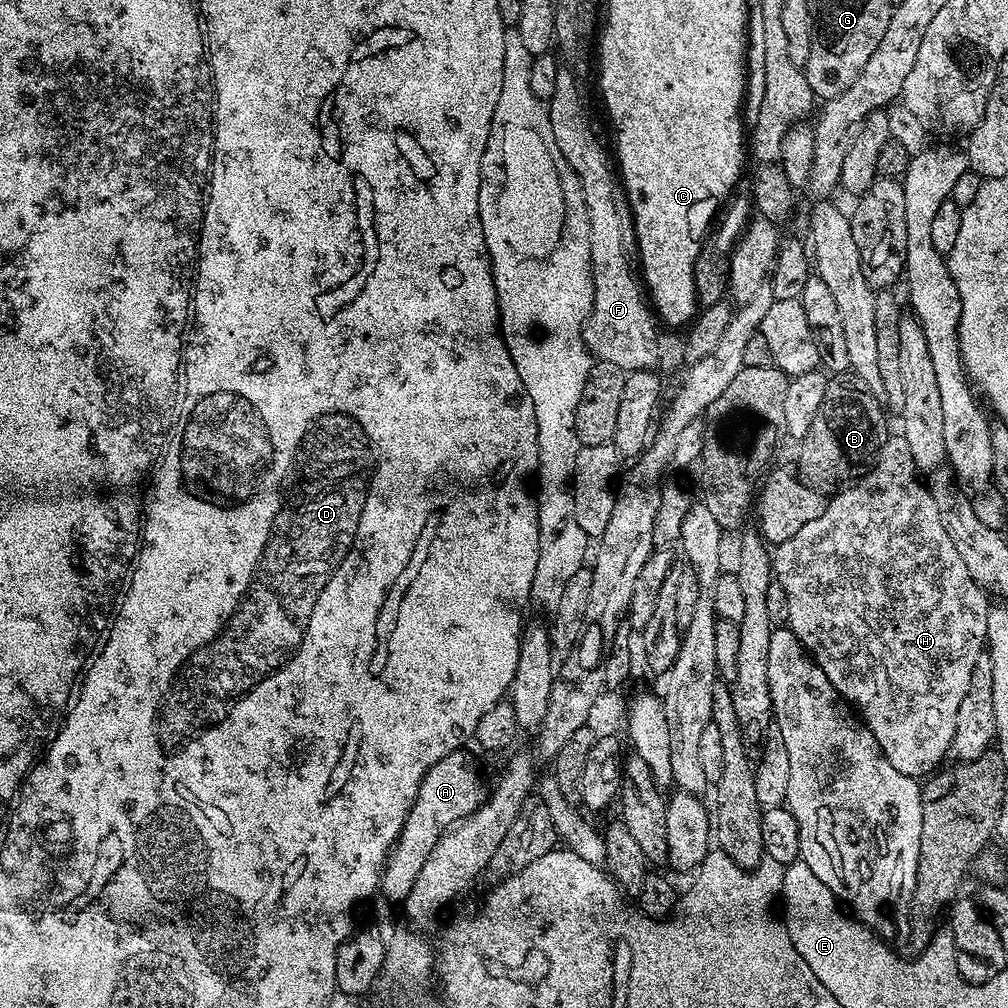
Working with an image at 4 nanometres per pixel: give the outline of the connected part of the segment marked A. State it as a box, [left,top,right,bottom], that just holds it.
[379,750,486,902]

